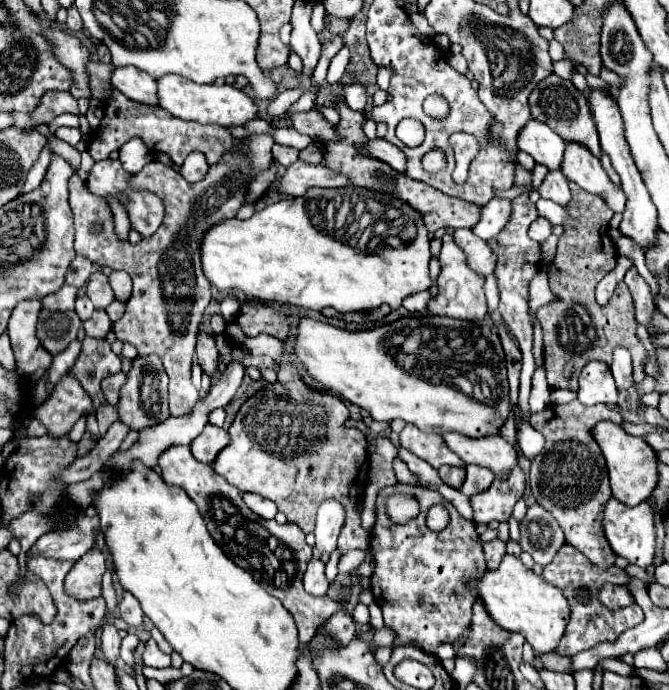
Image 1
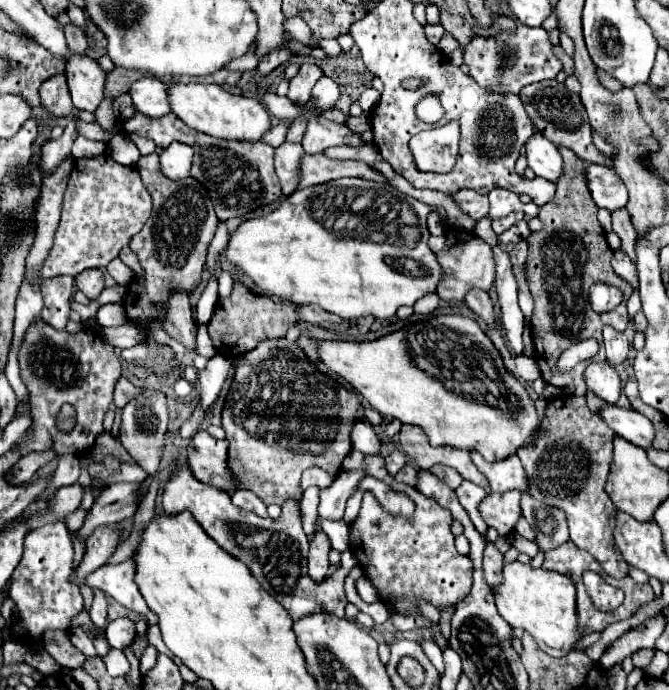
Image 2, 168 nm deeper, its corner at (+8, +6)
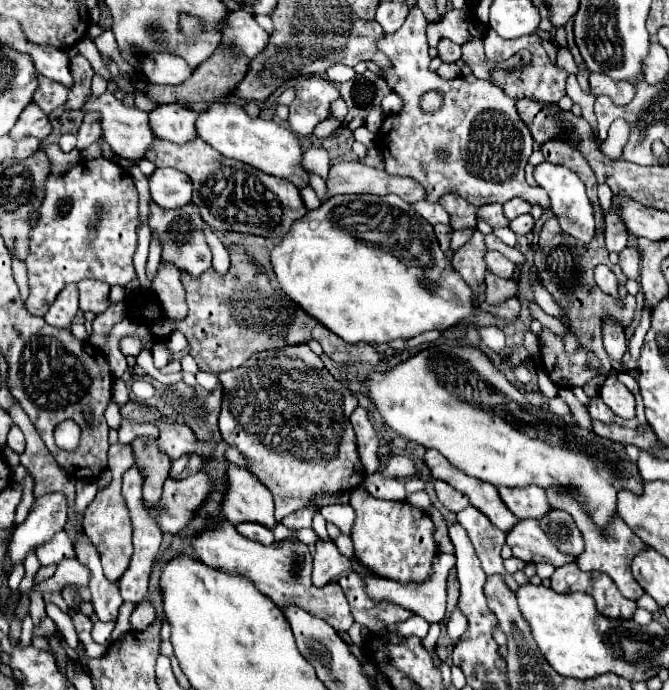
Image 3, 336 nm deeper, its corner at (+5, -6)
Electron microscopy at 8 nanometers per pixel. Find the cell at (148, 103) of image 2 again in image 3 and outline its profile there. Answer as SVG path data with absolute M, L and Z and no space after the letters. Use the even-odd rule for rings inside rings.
M158 104L154 110L148 112L148 118L154 136L162 140L184 144L186 140L192 140L196 136L196 112L180 104Z

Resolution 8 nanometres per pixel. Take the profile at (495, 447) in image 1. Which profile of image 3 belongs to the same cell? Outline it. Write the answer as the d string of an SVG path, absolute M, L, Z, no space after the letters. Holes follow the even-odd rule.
M498 486L498 494L506 508L516 518L542 518L550 506L546 500L546 494L538 486L524 486L524 488L508 488Z

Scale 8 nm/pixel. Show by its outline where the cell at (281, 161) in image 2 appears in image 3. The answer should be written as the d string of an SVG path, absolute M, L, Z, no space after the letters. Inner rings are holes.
M306 184L306 186L302 186L298 192L300 192L300 196L302 196L302 200L304 200L304 206L306 206L306 208L310 208L310 210L312 210L312 208L318 208L318 206L322 204L322 202L318 200L318 196L316 196L314 188L310 188L308 184Z

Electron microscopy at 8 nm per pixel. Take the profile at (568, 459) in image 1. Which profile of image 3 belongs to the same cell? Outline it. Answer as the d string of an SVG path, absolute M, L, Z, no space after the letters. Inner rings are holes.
M550 486L550 488L546 488L546 496L548 496L548 504L550 504L552 508L566 510L566 512L574 518L576 526L578 526L580 532L582 532L584 552L576 558L578 568L582 568L584 572L590 572L590 570L606 572L606 574L614 580L614 584L618 586L618 590L620 590L622 596L626 596L626 598L630 598L630 600L638 600L638 598L644 594L644 590L642 590L642 586L638 586L638 582L634 580L634 576L632 576L632 572L630 572L630 560L634 558L634 552L640 552L646 544L626 526L626 522L624 522L618 514L614 516L614 520L610 520L610 524L606 524L604 528L600 528L600 526L592 520L592 516L584 510L584 506L578 504L578 500L572 496L572 492L560 492L560 488Z

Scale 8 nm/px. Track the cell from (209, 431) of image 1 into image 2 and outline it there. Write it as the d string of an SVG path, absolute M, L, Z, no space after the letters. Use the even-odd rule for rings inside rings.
M197 432L187 448L193 476L203 484L213 484L223 492L239 490L239 482L227 468L227 450L227 440L217 440L207 432Z

